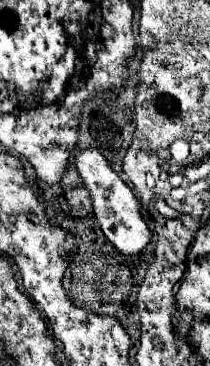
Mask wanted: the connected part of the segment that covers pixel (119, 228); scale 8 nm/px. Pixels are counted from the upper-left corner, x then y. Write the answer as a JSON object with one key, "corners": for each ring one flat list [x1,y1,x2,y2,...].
{"corners":[[81,150,75,158,79,174,83,178,83,184,87,186,87,190,91,192,93,198,93,208,95,208,95,216,97,222,103,230,103,234,107,236,107,240,125,256,139,256,147,244,151,242,151,230,145,224,141,210,139,210,139,202,133,194,133,190,111,170,109,162,103,158,103,154,99,154,99,150]]}

